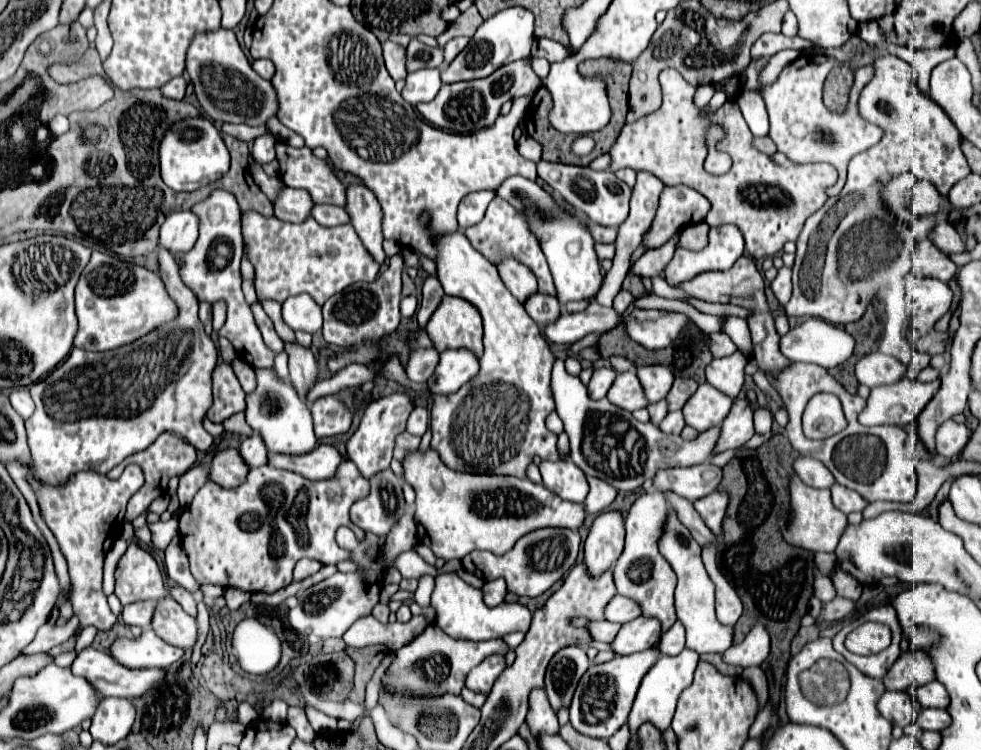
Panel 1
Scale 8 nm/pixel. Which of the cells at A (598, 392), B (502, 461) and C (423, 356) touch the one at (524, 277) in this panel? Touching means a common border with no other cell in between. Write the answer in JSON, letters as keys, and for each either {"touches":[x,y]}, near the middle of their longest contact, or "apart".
{"A":"apart","B":{"touches":[507,287]},"C":"apart"}

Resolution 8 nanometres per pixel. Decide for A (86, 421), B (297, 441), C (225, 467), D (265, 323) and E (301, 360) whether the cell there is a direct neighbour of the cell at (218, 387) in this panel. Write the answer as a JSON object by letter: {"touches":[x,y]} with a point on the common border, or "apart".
{"A":{"touches":[211,390]},"B":{"touches":[244,401]},"C":"apart","D":"apart","E":"apart"}

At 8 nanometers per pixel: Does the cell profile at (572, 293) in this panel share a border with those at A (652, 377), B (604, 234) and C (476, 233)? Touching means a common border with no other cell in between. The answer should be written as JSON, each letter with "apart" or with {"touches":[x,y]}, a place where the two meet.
{"A":"apart","B":{"touches":[591,234]},"C":{"touches":[535,236]}}

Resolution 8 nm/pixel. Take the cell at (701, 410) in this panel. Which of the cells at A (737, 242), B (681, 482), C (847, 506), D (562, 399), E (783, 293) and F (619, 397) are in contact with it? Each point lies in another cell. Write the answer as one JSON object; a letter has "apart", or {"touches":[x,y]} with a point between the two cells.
{"A":"apart","B":"apart","C":"apart","D":{"touches":[709,427]},"E":"apart","F":"apart"}

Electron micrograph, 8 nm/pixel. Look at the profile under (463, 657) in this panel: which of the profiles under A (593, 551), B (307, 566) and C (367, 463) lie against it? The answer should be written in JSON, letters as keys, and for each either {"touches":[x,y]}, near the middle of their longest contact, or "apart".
{"A":"apart","B":"apart","C":"apart"}

